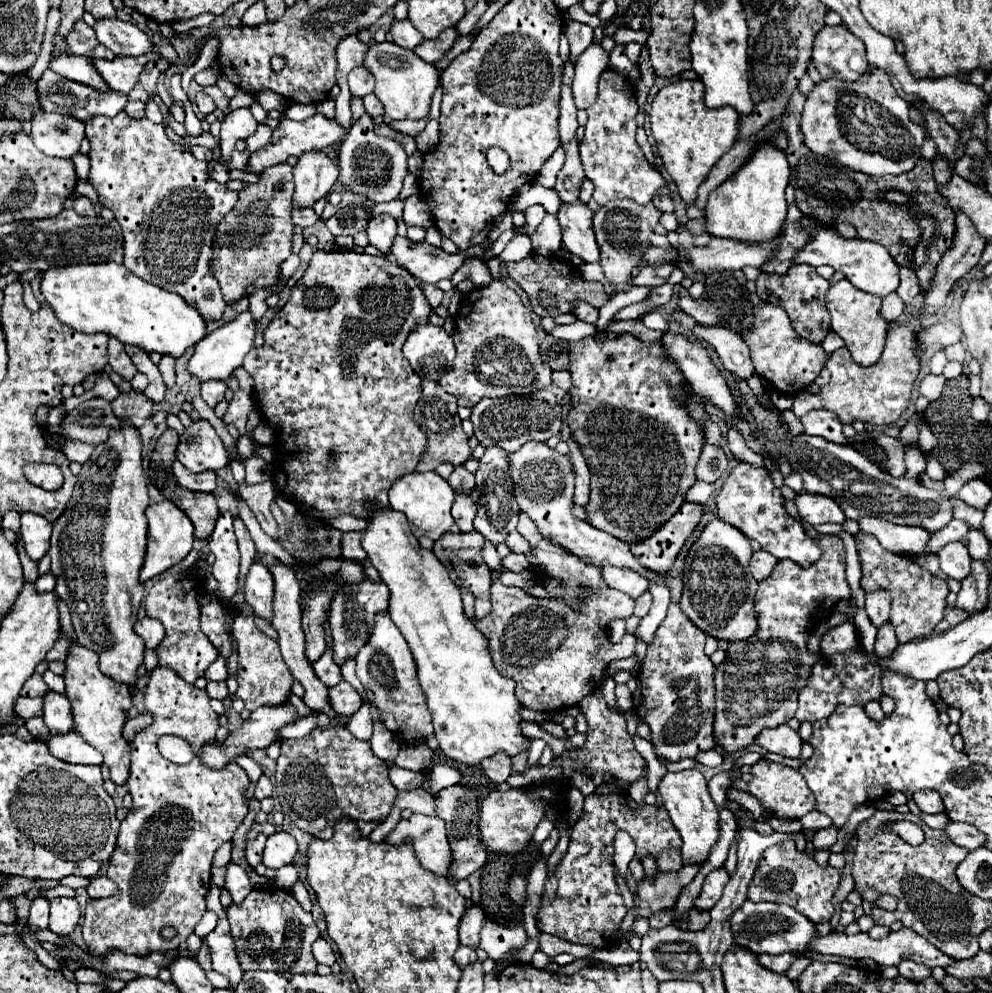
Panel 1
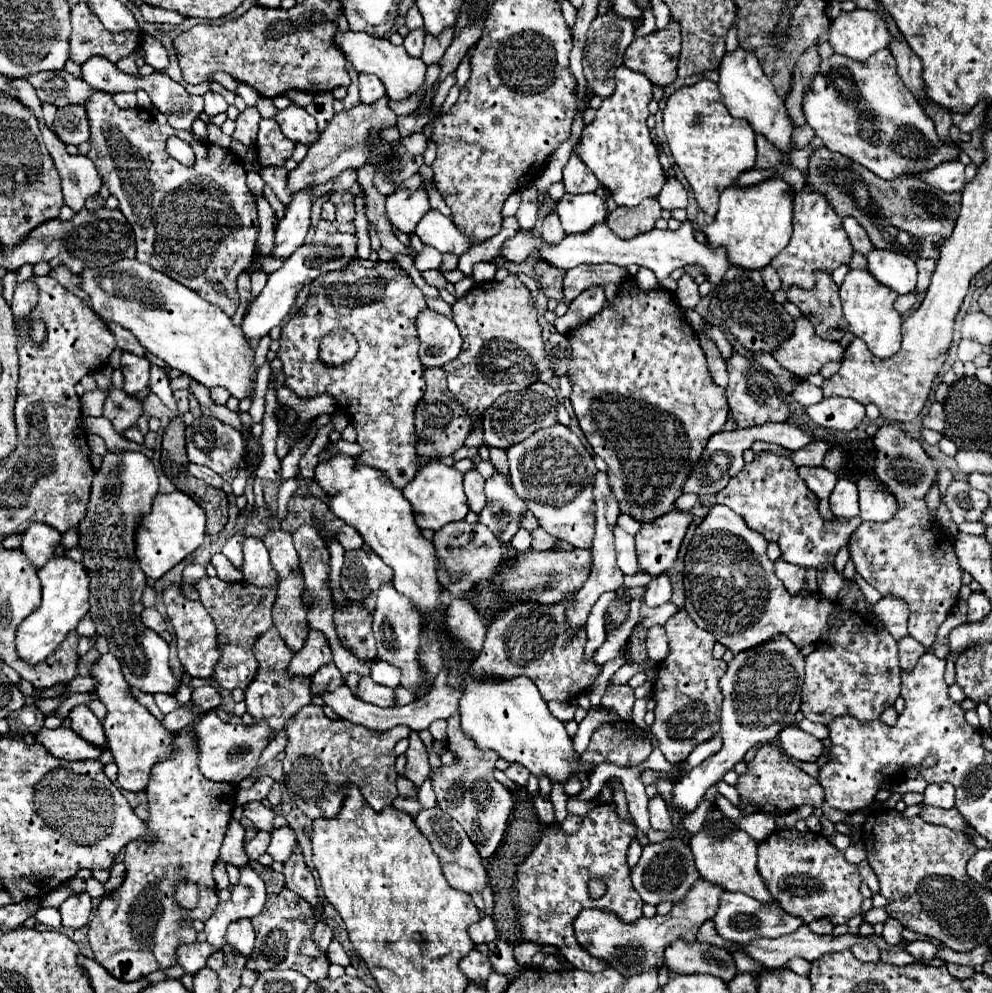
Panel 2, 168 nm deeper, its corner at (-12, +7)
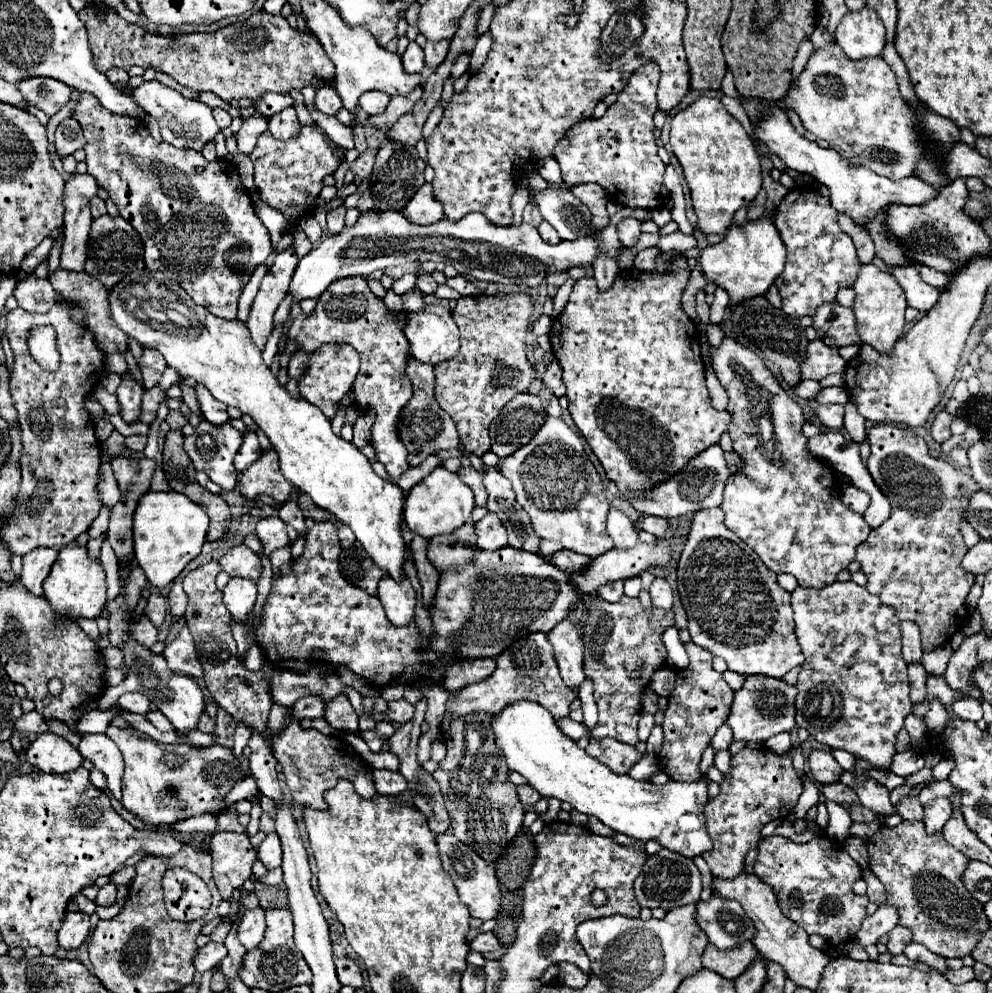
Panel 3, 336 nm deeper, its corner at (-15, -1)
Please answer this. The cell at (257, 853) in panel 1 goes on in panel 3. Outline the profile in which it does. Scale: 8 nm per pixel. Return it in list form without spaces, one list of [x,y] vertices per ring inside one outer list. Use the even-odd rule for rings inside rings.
[[[216,832],[210,840],[210,852],[214,858],[214,882],[220,896],[228,900],[232,892],[242,888],[242,882],[252,876],[252,866],[258,860],[256,848],[244,832]]]

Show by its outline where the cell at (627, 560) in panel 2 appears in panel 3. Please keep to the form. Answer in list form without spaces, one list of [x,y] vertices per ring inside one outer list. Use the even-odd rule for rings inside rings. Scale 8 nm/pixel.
[[[610,508],[608,512],[608,534],[612,536],[614,546],[632,548],[638,544],[638,534],[632,526],[632,520],[616,508]]]

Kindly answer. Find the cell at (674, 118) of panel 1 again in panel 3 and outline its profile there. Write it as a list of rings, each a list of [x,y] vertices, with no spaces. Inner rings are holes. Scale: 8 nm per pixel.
[[[700,96],[696,102],[692,102],[688,108],[680,110],[670,124],[670,146],[674,156],[678,158],[684,178],[690,186],[692,194],[692,206],[698,216],[698,228],[706,234],[724,234],[734,218],[734,212],[742,206],[746,206],[762,188],[762,172],[760,172],[760,156],[742,128],[742,124],[726,112],[724,104],[718,98]]]

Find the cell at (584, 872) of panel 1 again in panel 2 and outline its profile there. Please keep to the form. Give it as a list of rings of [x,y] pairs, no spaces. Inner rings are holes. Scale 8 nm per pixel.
[[[613,804],[595,806],[573,834],[565,834],[561,828],[545,830],[537,848],[525,858],[525,912],[521,912],[523,940],[537,946],[555,946],[575,968],[601,972],[607,964],[577,946],[573,920],[583,908],[615,912],[623,922],[633,922],[643,916],[641,906],[644,902],[631,886],[627,866],[627,848],[635,836],[635,824],[617,818]],[[593,878],[607,884],[607,894],[599,900],[593,900],[587,892],[587,882]]]

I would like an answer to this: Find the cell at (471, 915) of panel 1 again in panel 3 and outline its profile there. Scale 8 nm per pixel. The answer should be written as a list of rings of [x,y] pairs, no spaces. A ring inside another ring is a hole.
[[[482,932],[470,942],[470,950],[474,952],[496,952],[498,948],[500,948],[500,942],[494,936],[494,932]]]

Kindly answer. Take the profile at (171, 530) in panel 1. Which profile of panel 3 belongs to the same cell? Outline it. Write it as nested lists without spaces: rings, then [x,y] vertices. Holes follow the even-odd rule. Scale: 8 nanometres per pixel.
[[[148,492],[140,498],[134,512],[134,558],[144,570],[148,582],[156,588],[166,588],[184,566],[194,560],[204,542],[208,530],[206,512],[184,494],[178,492]]]

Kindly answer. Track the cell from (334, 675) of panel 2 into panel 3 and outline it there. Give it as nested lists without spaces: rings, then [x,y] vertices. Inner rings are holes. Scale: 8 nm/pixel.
[[[320,696],[300,698],[294,704],[292,718],[296,718],[296,720],[302,720],[302,718],[322,718],[324,716],[324,708],[326,708],[326,702]]]

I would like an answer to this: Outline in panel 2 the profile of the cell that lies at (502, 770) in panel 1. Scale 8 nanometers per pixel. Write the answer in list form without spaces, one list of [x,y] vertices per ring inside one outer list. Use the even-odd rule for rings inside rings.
[[[511,764],[511,766],[505,770],[505,774],[507,774],[509,780],[513,780],[513,782],[517,782],[517,784],[521,784],[521,786],[525,786],[527,780],[529,780],[529,770],[523,768],[521,764]]]

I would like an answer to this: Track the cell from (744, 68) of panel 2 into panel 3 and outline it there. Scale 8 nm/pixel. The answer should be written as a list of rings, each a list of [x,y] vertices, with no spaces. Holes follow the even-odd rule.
[[[756,98],[756,102],[758,102],[758,124],[754,128],[754,138],[758,140],[758,144],[764,144],[772,154],[776,154],[786,164],[786,168],[798,170],[800,174],[810,174],[820,184],[826,184],[830,188],[832,206],[836,210],[842,210],[848,216],[852,216],[852,220],[856,224],[864,224],[880,208],[886,208],[892,202],[908,204],[908,206],[924,204],[924,202],[936,198],[938,192],[942,190],[942,188],[936,188],[936,186],[924,182],[918,176],[910,176],[910,178],[894,182],[894,180],[874,174],[868,168],[856,168],[856,166],[848,164],[848,160],[844,160],[838,152],[834,152],[830,148],[820,148],[816,142],[810,142],[804,136],[800,136],[792,128],[786,112],[782,112],[782,108],[776,102],[764,100],[764,98]]]

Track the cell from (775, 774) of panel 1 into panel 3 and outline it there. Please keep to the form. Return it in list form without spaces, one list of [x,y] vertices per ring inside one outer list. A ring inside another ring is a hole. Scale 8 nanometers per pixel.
[[[770,748],[742,750],[732,758],[732,772],[724,776],[720,794],[708,800],[706,828],[712,840],[712,850],[704,852],[704,860],[710,866],[712,876],[734,878],[744,866],[744,858],[750,848],[758,846],[762,826],[776,818],[786,818],[802,794],[802,782],[792,768],[792,750],[776,754]]]

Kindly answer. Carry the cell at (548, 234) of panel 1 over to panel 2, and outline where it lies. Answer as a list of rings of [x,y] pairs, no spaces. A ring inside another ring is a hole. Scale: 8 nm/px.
[[[551,212],[551,214],[547,214],[547,216],[543,218],[541,234],[543,234],[543,238],[545,238],[547,242],[551,242],[551,244],[557,244],[557,242],[561,242],[561,240],[565,238],[565,232],[563,232],[563,228],[561,228],[559,218],[555,216],[555,212]]]

